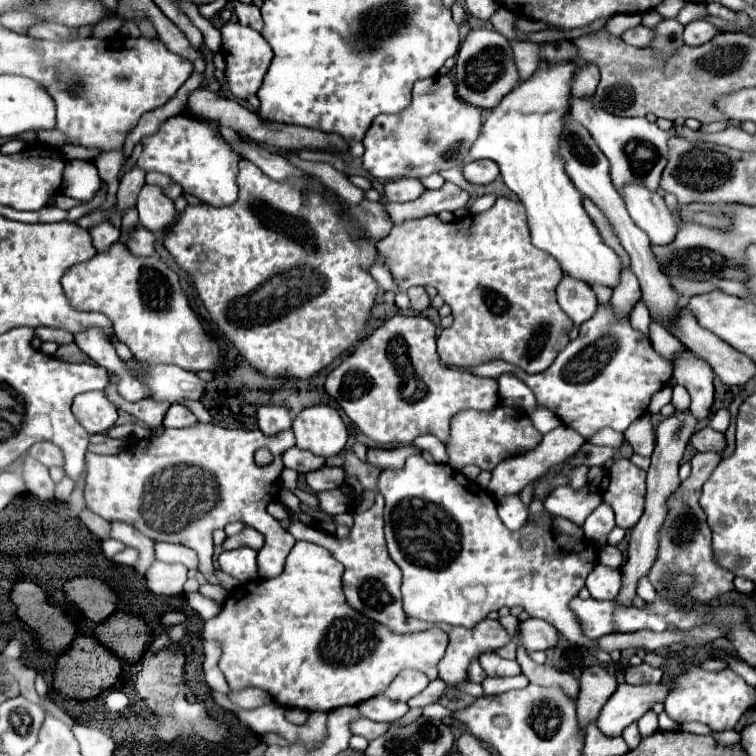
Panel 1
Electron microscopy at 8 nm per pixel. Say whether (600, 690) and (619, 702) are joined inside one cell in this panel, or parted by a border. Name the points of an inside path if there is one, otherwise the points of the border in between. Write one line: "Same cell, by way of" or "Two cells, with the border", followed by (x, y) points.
Two cells, with the border (596, 722), (597, 718), (599, 717), (600, 711), (603, 709), (603, 706), (611, 697), (611, 694), (613, 694), (613, 692), (617, 690), (618, 684)

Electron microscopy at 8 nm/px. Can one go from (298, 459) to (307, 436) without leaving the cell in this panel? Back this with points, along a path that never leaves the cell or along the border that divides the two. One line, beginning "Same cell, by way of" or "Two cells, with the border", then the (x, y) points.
Two cells, with the border (295, 445), (297, 445), (301, 450), (312, 452), (315, 456), (322, 456), (326, 459)

